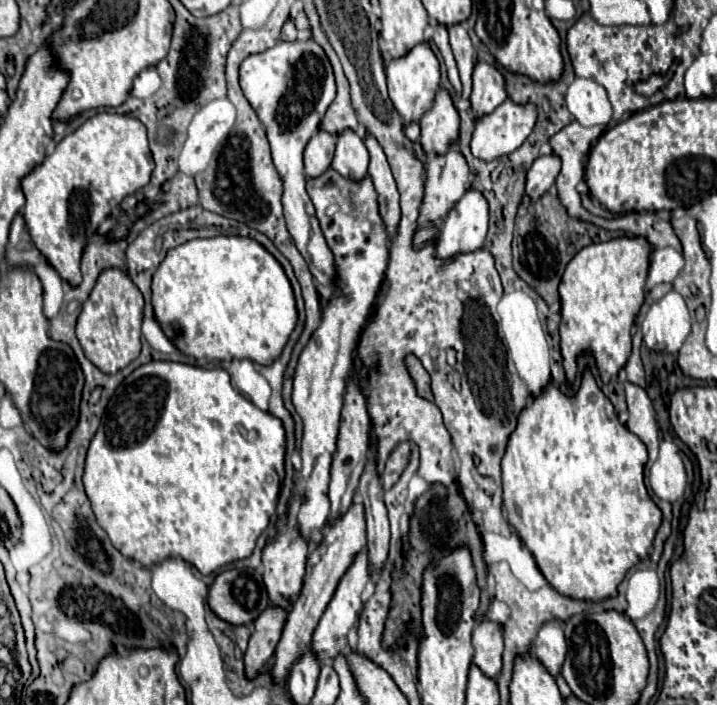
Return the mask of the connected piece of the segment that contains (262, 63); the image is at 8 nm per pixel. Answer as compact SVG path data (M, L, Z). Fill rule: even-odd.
M279 40L273 48L247 56L239 68L239 80L245 98L249 100L249 104L253 106L253 110L265 126L271 144L273 164L283 180L283 208L287 228L301 256L307 260L317 284L321 284L329 292L337 292L337 266L333 264L333 252L325 242L319 220L315 216L313 202L309 200L309 194L305 190L307 176L303 172L303 150L311 140L313 132L319 130L321 118L335 98L333 68L323 48L315 40ZM257 68L261 68L259 74Z

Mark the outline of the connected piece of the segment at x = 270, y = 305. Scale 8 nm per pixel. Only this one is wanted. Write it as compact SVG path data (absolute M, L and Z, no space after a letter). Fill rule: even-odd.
M243 236L197 238L171 248L153 276L151 302L155 320L165 336L173 340L183 354L209 362L247 358L261 366L269 366L281 356L297 324L295 296L283 266L261 244L257 244L257 240Z

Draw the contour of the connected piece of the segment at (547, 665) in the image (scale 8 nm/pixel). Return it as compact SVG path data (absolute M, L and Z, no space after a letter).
M557 620L547 622L539 630L539 636L537 636L531 652L553 678L557 674L561 674L561 668L563 668L563 662L565 662L565 654L567 654L567 642L565 642L561 624Z

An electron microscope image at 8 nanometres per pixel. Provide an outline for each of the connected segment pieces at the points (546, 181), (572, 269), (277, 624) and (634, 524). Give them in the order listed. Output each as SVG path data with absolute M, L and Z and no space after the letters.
M553 154L537 158L531 164L531 168L527 170L527 176L525 176L525 194L531 200L539 200L555 184L559 168L561 168L561 160L557 156L553 156Z
M615 238L601 244L585 246L565 268L565 274L559 284L561 296L561 356L567 382L571 384L577 374L577 358L579 352L589 350L595 358L601 380L607 384L617 372L625 366L631 354L631 326L645 298L645 278L649 272L649 254L651 248L643 238Z
M269 606L257 620L255 620L255 632L251 634L249 640L249 648L245 652L245 676L249 680L253 680L255 676L259 676L265 666L267 660L273 656L275 646L281 638L283 626L285 626L285 616L287 612L275 606Z
M591 372L583 374L581 388L579 388L579 392L573 398L561 394L555 384L545 388L539 396L529 398L529 404L521 412L519 424L517 424L515 432L511 434L511 438L509 438L509 446L507 446L507 452L503 456L503 464L501 464L501 468L503 468L503 506L507 510L509 524L515 528L515 532L523 540L523 544L531 550L531 554L533 554L539 570L543 572L543 576L563 596L569 596L569 598L575 598L575 600L589 600L589 602L603 602L607 598L615 598L617 596L617 586L623 582L627 570L633 568L637 562L641 562L641 560L645 560L649 556L649 548L653 546L653 538L655 538L655 534L657 534L657 530L661 526L663 514L657 508L657 504L649 498L647 488L643 484L643 466L645 466L645 462L647 462L647 448L645 448L645 444L641 444L641 440L637 436L633 436L617 420L613 404L597 388L595 378L591 376Z

